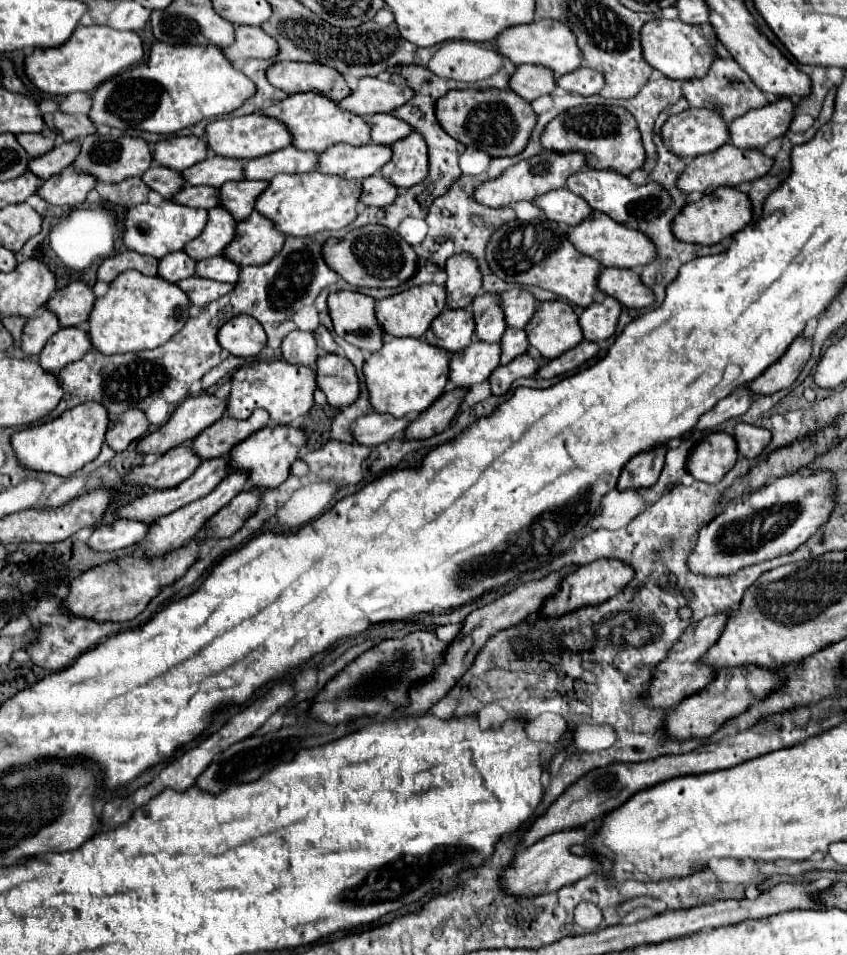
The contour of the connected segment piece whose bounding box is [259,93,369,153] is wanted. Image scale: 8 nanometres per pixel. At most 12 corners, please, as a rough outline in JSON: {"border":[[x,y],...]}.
{"border":[[319,93],[259,113],[283,123],[299,151],[369,143],[361,117]]}

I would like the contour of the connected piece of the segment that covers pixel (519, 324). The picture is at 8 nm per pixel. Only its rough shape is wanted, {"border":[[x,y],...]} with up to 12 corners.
{"border":[[529,291],[499,293],[507,327],[525,329],[537,301]]}

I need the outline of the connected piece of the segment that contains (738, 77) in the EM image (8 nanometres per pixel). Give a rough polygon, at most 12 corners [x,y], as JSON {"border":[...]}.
{"border":[[733,59],[683,83],[689,107],[727,123],[765,107],[767,95]]}

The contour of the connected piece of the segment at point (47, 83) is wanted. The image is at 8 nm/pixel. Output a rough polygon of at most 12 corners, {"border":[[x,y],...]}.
{"border":[[79,25],[33,49],[25,75],[49,95],[89,93],[135,65],[137,33]]}

